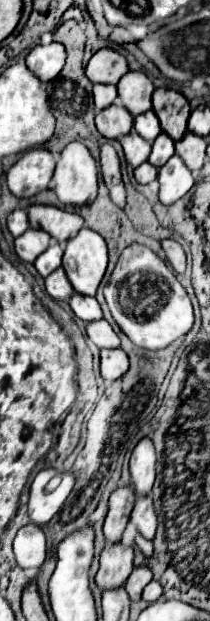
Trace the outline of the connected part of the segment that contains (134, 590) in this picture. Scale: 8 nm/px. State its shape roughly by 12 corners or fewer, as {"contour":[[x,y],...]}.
{"contour":[[136,567],[124,589],[132,601],[142,599],[142,589],[152,581],[152,571]]}

